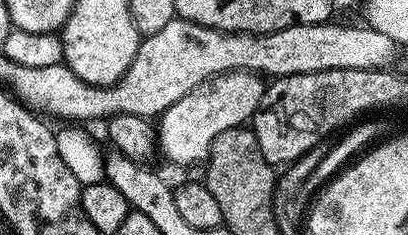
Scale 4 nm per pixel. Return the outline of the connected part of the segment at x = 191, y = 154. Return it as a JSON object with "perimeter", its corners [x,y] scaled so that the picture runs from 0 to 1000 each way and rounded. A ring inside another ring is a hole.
{"perimeter":[[[574,302],[537,311],[468,379],[456,404],[446,404],[436,438],[414,451],[387,498],[392,634],[402,647],[404,677],[424,685],[431,702],[498,689],[510,664],[520,596],[544,574],[544,557],[586,549],[600,523],[615,519],[650,374],[640,315]]]}

